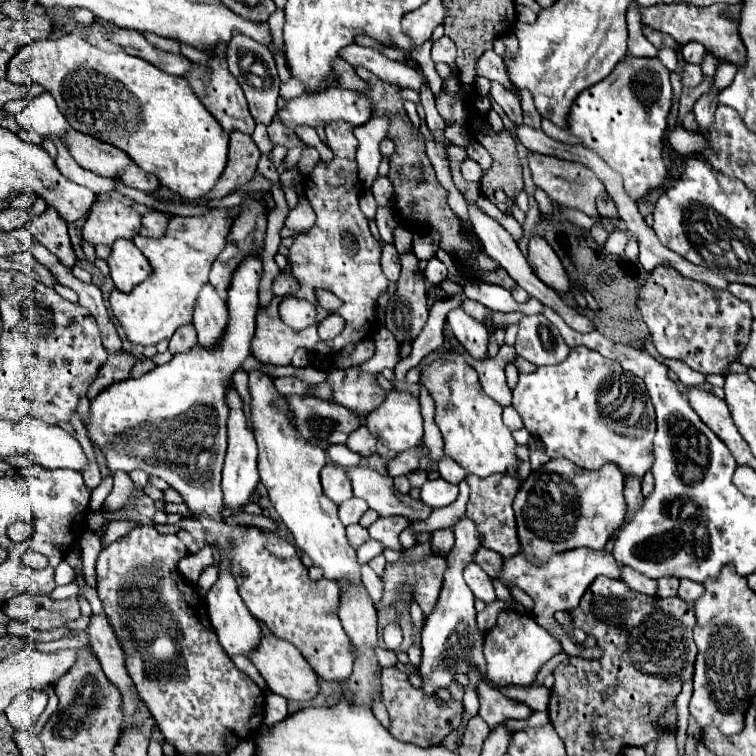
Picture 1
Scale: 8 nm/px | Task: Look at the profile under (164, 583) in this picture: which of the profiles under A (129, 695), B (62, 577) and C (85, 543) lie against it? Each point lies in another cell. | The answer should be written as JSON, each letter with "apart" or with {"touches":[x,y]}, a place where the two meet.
{"A":{"touches":[123,655]},"B":"apart","C":{"touches":[94,568]}}

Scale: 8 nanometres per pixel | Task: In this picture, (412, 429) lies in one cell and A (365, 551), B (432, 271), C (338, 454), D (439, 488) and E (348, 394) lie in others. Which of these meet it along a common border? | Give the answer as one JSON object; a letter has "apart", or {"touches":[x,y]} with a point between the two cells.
{"A":"apart","B":"apart","C":"apart","D":"apart","E":{"touches":[377,406]}}

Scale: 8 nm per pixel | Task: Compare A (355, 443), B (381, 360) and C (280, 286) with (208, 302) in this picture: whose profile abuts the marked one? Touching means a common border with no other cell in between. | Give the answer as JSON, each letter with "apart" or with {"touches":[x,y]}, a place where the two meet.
{"A":"apart","B":"apart","C":"apart"}

